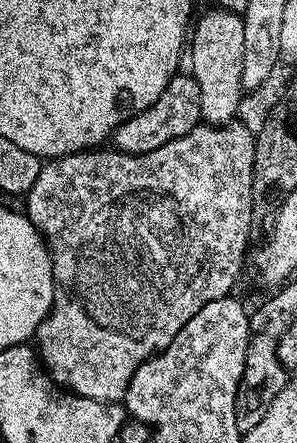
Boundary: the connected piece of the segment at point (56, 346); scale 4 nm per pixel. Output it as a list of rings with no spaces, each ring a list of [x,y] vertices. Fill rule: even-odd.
[[[233,120],[224,125],[195,126],[193,130],[186,132],[186,136],[178,136],[178,140],[162,144],[162,148],[154,148],[154,152],[124,154],[115,148],[93,148],[82,150],[79,154],[63,154],[61,158],[53,158],[41,165],[38,180],[34,180],[34,188],[30,188],[26,195],[26,213],[48,245],[56,291],[50,312],[36,329],[34,342],[44,369],[57,386],[90,400],[119,403],[128,390],[134,372],[138,372],[146,359],[165,350],[170,340],[174,340],[174,336],[178,336],[178,332],[186,328],[186,320],[190,320],[190,316],[202,312],[202,308],[206,308],[210,300],[227,298],[233,293],[232,285],[244,266],[244,253],[248,250],[248,237],[252,234],[252,222],[254,223],[252,173],[255,147],[255,133],[251,129],[248,131],[240,120]]]

